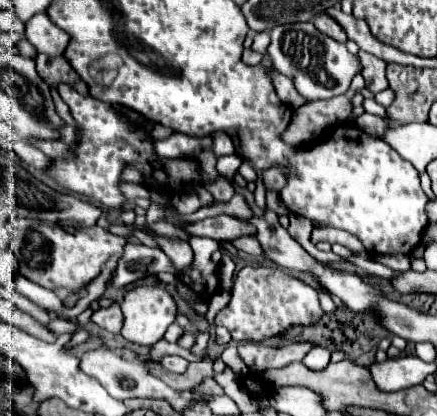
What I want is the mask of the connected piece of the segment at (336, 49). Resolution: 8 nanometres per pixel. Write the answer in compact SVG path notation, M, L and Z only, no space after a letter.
M295 22L275 26L271 30L271 44L267 48L273 66L293 80L297 92L305 100L327 100L345 94L351 86L353 76L361 70L359 58L349 54L345 44L321 34L311 22Z

